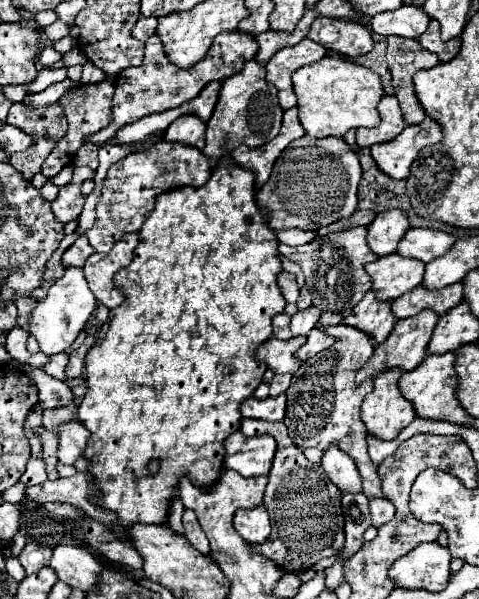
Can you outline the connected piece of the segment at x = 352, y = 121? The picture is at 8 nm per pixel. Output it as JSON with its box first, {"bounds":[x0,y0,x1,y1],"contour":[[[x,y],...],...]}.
{"bounds":[293,55,383,137],"contour":[[[325,55],[317,63],[297,69],[293,73],[293,91],[297,95],[299,121],[311,137],[343,137],[349,129],[375,127],[381,121],[377,111],[377,103],[383,97],[379,77],[343,57]]]}

